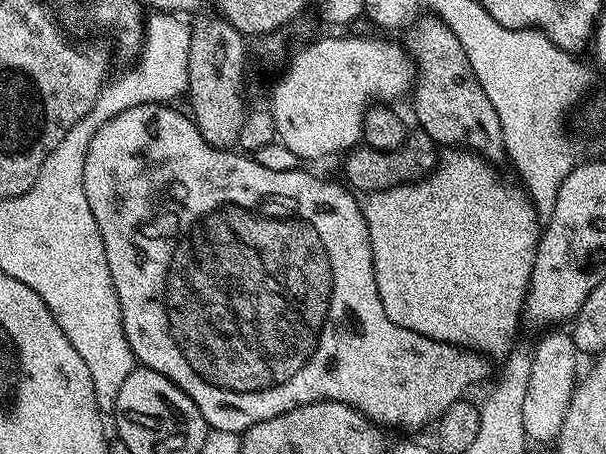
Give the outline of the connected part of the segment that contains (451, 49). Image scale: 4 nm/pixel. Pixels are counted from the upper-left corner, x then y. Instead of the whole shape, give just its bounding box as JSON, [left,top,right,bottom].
[404,16,503,164]

